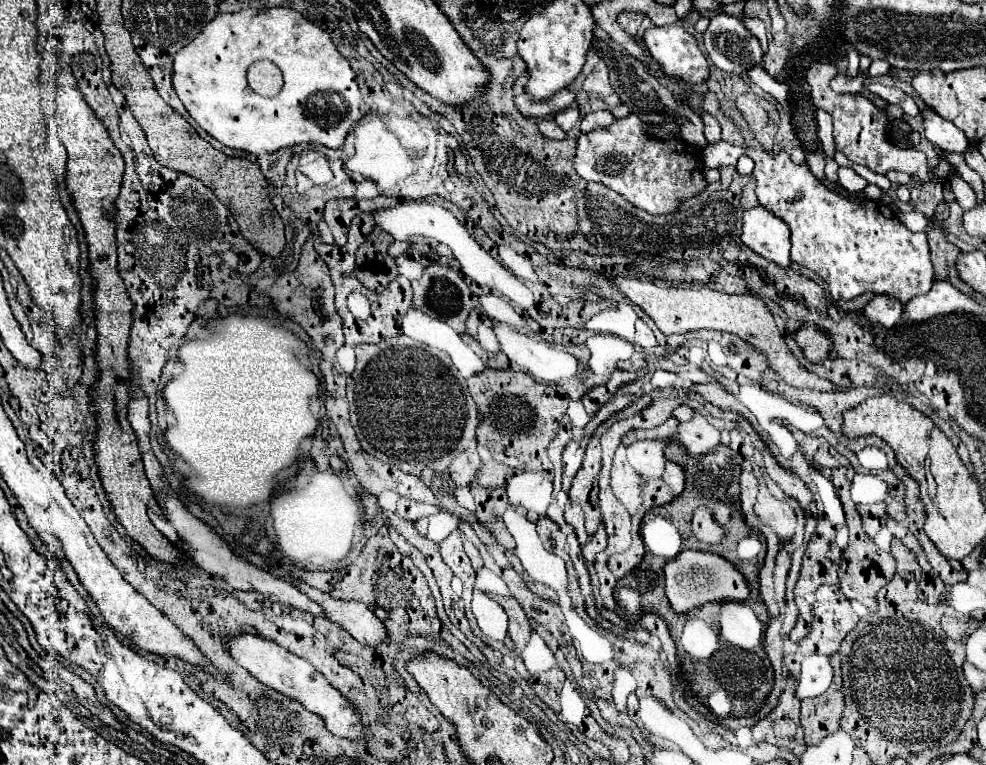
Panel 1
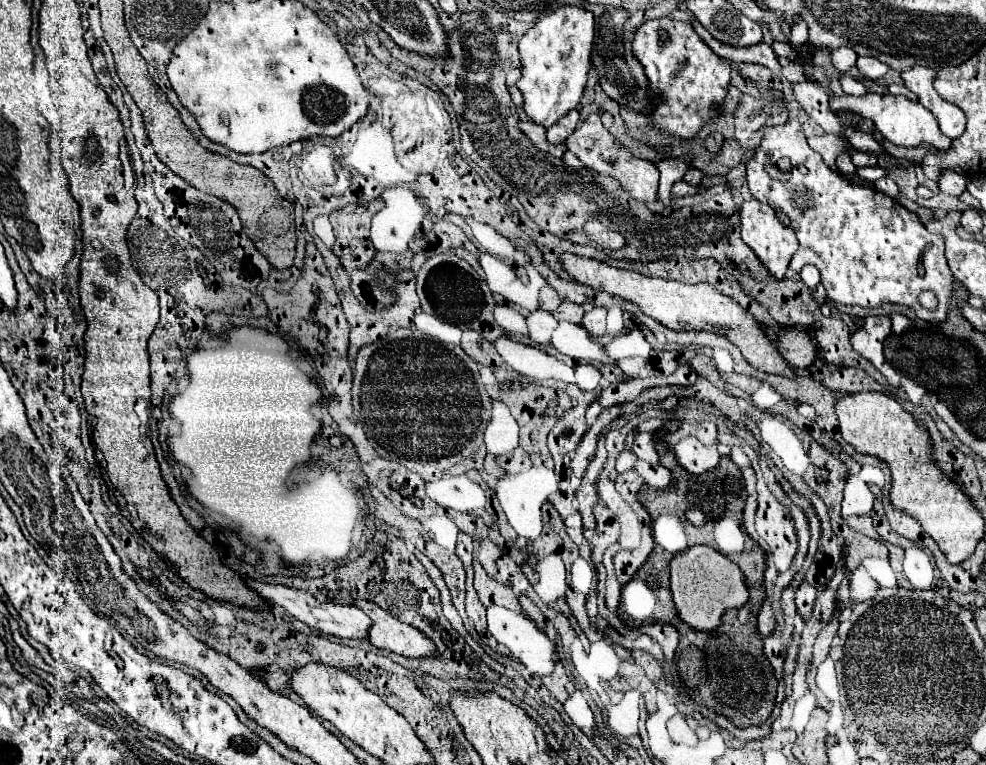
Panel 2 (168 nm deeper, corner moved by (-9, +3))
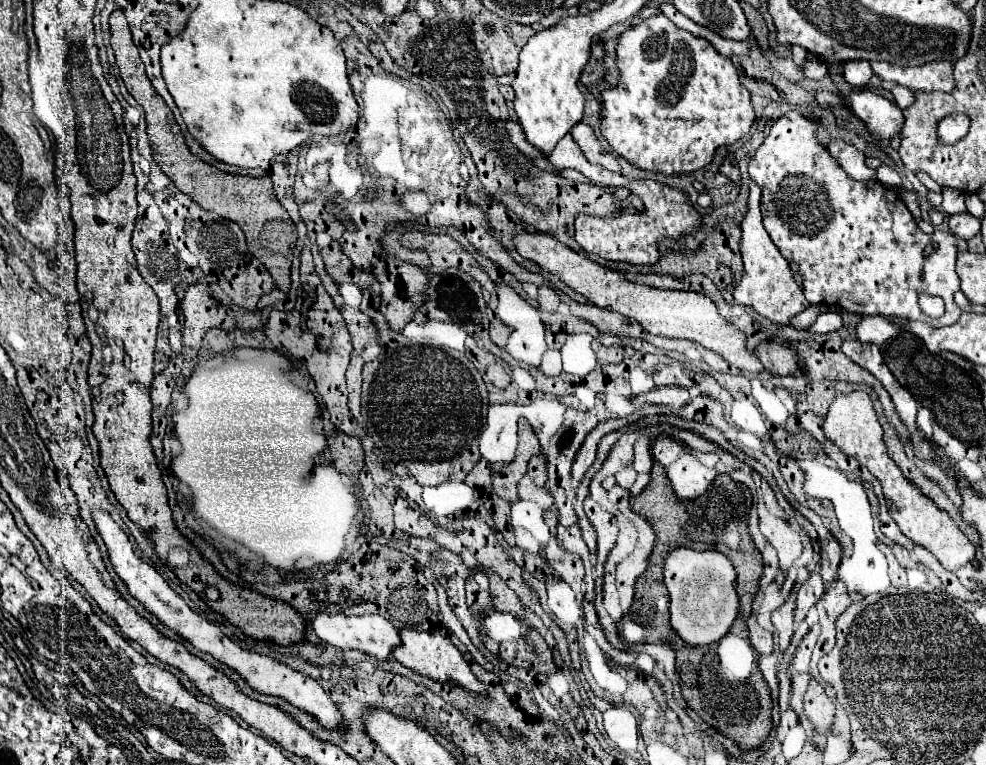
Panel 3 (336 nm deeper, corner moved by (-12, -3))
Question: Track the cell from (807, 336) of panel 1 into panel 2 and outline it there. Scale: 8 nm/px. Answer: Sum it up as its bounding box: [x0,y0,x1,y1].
[777,328,817,368]

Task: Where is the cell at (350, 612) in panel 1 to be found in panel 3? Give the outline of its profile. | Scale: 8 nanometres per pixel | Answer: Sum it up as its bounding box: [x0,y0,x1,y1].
[394,630,486,696]

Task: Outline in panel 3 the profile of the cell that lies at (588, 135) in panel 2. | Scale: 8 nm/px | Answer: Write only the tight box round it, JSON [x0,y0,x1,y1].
[570,122,621,173]

